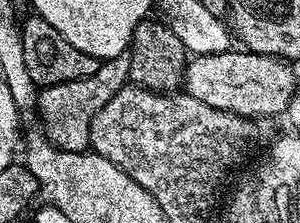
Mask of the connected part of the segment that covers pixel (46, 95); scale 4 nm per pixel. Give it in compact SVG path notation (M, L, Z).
M128 54L120 55L114 59L106 59L98 66L97 71L91 77L79 81L67 81L59 85L40 88L37 97L36 114L41 114L43 134L54 147L64 151L88 152L91 144L91 121L119 89L123 89L129 83L129 70L131 61Z

